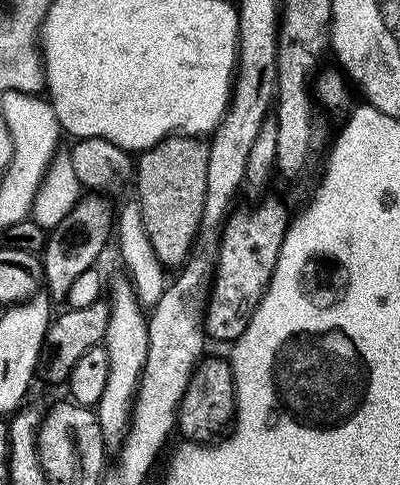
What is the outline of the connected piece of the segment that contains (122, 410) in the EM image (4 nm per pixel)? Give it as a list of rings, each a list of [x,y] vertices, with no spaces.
[[[121,276],[113,282],[113,287],[108,287],[107,303],[109,306],[109,319],[107,320],[107,328],[103,341],[104,348],[107,352],[107,360],[109,361],[109,371],[107,372],[106,387],[103,388],[102,398],[96,407],[97,419],[101,425],[102,432],[105,433],[106,439],[117,440],[124,435],[128,424],[129,415],[133,408],[133,399],[137,396],[137,386],[141,382],[141,373],[143,372],[143,364],[147,358],[147,344],[149,343],[149,324],[147,321],[146,311],[140,302],[137,301],[137,291],[134,290],[132,282],[128,277]]]

